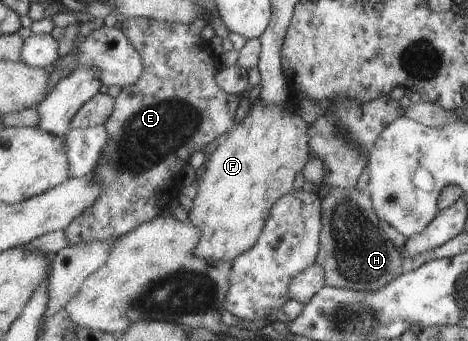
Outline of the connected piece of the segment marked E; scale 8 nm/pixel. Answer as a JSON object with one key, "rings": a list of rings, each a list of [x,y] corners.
{"rings":[[[146,17],[121,19],[120,29],[141,56],[142,74],[132,86],[121,86],[120,93],[113,98],[113,110],[102,124],[109,139],[102,148],[98,164],[94,164],[94,170],[88,175],[102,188],[102,192],[90,208],[64,228],[68,245],[119,237],[169,210],[169,202],[177,198],[182,187],[182,166],[188,162],[188,156],[192,152],[203,151],[210,140],[232,128],[238,95],[224,92],[214,80],[216,64],[210,56],[208,42],[200,36],[204,26],[204,18],[196,18],[187,25]]]}

